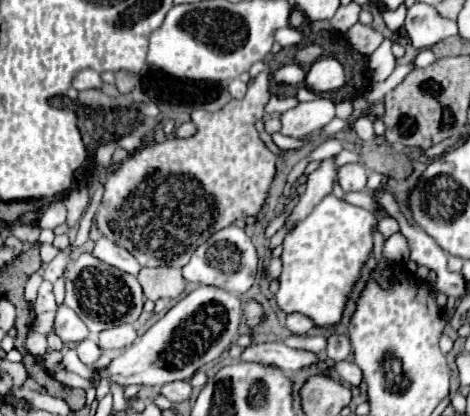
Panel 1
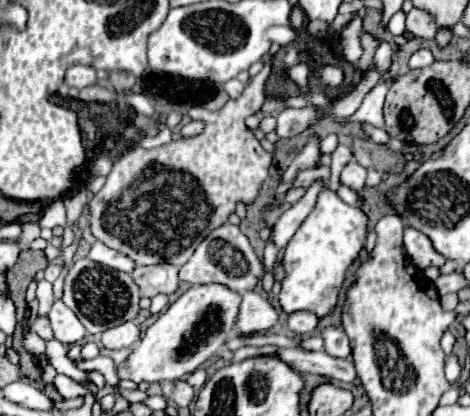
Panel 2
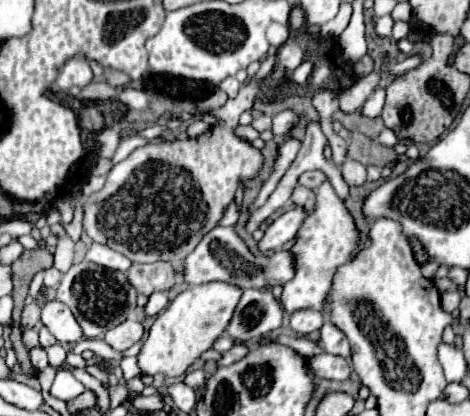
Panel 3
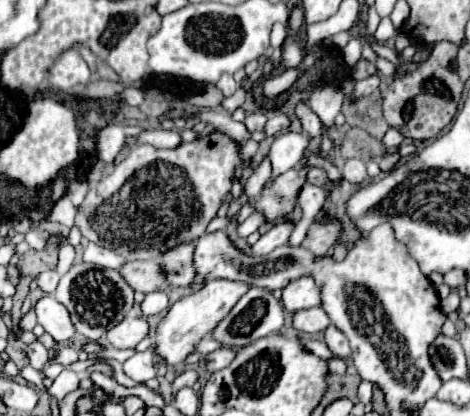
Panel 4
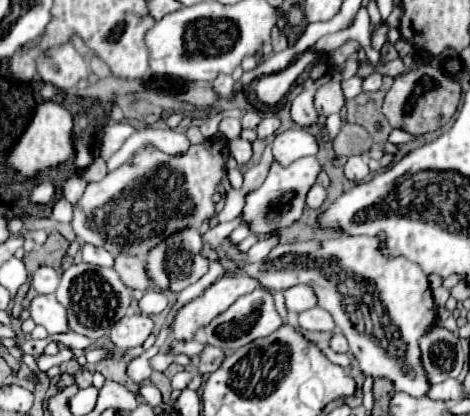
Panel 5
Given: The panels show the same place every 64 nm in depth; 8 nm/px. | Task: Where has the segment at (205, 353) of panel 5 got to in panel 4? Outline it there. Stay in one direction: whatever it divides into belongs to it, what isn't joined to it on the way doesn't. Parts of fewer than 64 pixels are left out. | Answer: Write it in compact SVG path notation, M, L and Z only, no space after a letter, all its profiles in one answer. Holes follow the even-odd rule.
M218 348L218 350L210 352L210 354L206 354L204 370L206 372L220 370L220 368L224 368L224 366L228 366L232 362L232 356L234 356L234 352L230 348Z

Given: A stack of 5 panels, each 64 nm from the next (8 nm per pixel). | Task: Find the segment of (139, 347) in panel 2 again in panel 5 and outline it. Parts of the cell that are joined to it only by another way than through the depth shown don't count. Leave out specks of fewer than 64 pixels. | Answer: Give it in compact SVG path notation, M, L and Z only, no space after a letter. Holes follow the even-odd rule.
M246 274L218 278L212 286L208 286L202 292L202 296L192 300L178 312L172 326L174 338L180 338L180 340L192 338L198 328L202 328L204 324L208 324L208 320L224 312L238 296L248 294L256 290L258 286L260 282Z

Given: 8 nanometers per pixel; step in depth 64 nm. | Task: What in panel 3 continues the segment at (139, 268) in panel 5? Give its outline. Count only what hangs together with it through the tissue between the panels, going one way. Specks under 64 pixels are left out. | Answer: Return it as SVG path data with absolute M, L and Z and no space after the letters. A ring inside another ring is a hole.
M170 262L132 264L126 276L136 292L142 292L146 296L158 290L170 290L174 286L174 268Z

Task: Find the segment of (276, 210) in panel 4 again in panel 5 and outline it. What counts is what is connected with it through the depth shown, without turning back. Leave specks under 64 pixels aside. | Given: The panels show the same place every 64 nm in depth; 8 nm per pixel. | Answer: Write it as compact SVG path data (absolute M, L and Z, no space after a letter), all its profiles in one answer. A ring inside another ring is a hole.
M316 156L300 158L292 162L290 166L282 166L276 160L270 164L270 172L264 180L264 184L250 194L246 194L244 208L242 208L242 224L250 228L250 234L254 236L270 236L276 234L282 228L290 228L296 224L304 210L306 210L306 194L316 184L318 174L322 172L322 166Z

